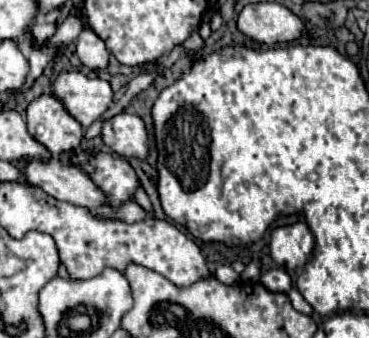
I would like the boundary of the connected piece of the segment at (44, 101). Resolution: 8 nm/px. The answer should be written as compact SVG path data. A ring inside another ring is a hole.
M40 95L28 105L28 133L50 153L68 153L82 141L80 123L66 113L62 103L52 95Z

